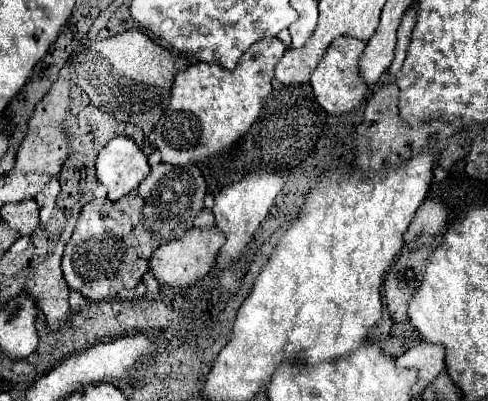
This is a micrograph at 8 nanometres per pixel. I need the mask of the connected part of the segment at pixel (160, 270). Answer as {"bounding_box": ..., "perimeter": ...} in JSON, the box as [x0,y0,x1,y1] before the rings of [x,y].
{"bounding_box":[150,225,224,285],"perimeter":[[[214,225],[214,231],[212,231],[212,227],[206,227],[206,229],[192,227],[180,239],[174,239],[174,241],[166,243],[166,245],[158,247],[152,253],[150,271],[156,275],[156,279],[162,285],[188,285],[188,283],[194,283],[210,271],[210,267],[216,261],[214,257],[218,255],[222,245],[224,245],[224,233],[216,225]]]}

